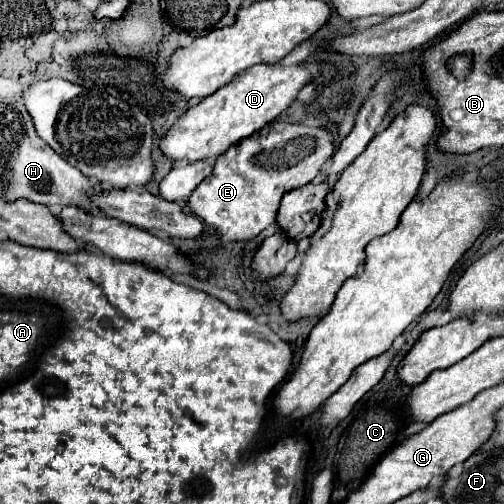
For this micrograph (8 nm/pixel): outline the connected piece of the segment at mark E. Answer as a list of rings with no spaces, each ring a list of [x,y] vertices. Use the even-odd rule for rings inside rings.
[[[272,122],[238,144],[232,144],[226,154],[216,158],[214,170],[212,162],[206,160],[172,168],[160,182],[160,196],[168,202],[186,200],[190,196],[190,212],[212,228],[222,242],[252,240],[274,224],[284,192],[306,186],[322,172],[322,166],[334,152],[332,140],[332,134],[322,128]],[[208,172],[212,174],[208,176]]]

